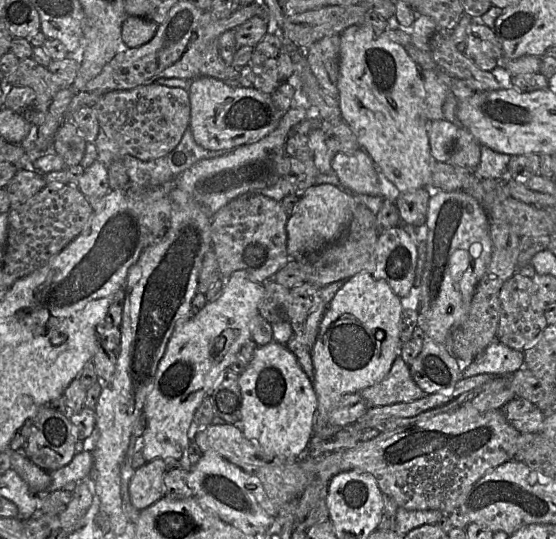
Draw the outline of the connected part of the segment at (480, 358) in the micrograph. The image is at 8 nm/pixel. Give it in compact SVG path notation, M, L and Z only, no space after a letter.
M496 339L467 366L461 367L462 378L480 374L502 376L524 368L523 352L507 347Z

